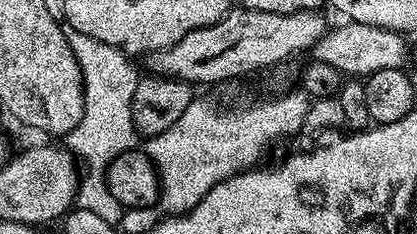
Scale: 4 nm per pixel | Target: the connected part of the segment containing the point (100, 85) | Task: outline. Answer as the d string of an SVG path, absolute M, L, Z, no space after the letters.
M63 26L62 32L80 65L84 81L84 113L76 129L64 136L64 146L75 160L102 165L113 155L135 146L136 132L130 102L132 93L136 93L140 71L134 68L135 62L125 51L104 45L104 41L96 41L96 37L88 37L71 27Z

